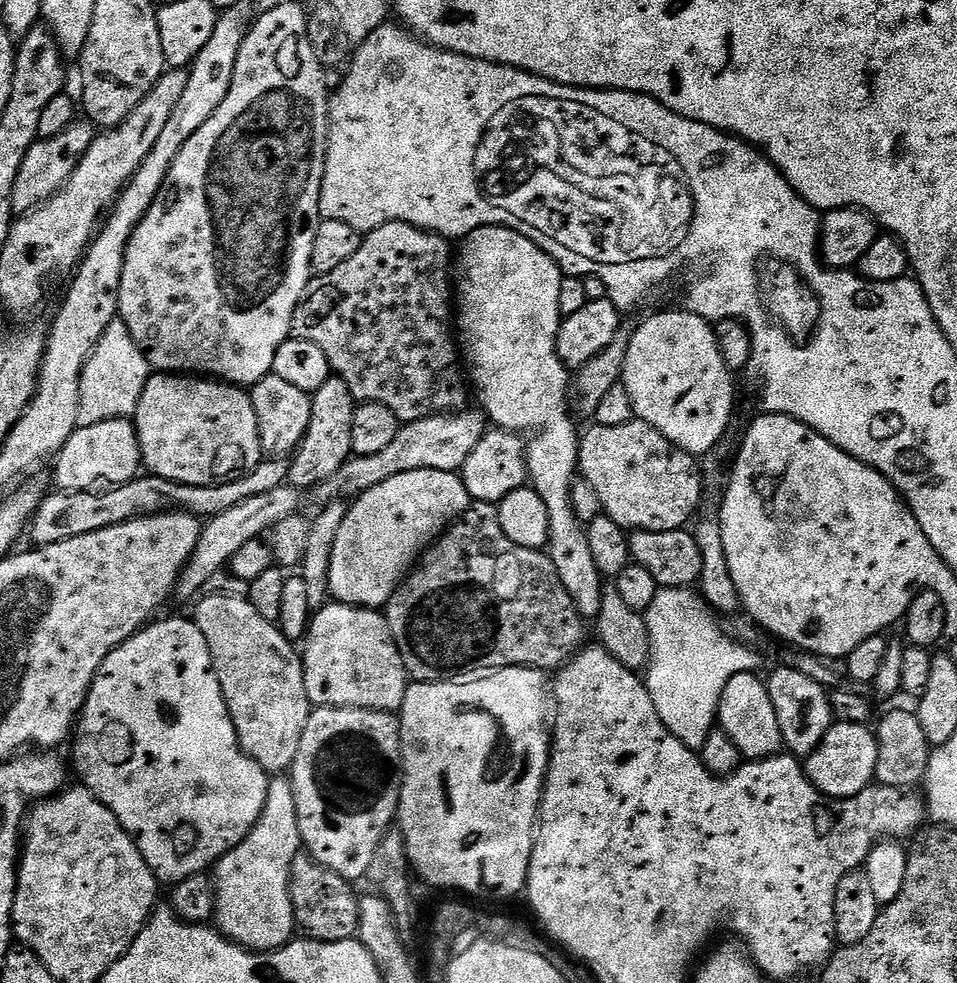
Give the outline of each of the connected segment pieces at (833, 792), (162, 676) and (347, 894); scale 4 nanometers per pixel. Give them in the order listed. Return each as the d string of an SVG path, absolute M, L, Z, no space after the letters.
M836 722L822 738L818 750L804 761L804 772L809 782L824 796L833 796L835 800L845 800L857 796L863 788L875 781L878 766L878 742L876 733L867 724L854 722Z
M195 619L159 620L149 623L139 632L135 632L129 640L120 643L96 671L96 677L92 679L88 696L84 700L78 723L74 728L76 745L72 748L72 756L76 759L76 772L80 775L79 783L116 815L128 837L138 846L146 866L150 866L157 881L164 883L165 880L165 885L171 886L182 882L182 878L190 878L199 872L208 872L217 860L221 860L231 848L238 846L238 842L248 837L248 832L262 814L270 776L262 770L262 766L258 766L258 762L254 762L240 749L234 722L224 701L222 686L218 686L218 674L212 665L210 646L206 646L206 638L202 638L202 630L198 630Z
M307 854L294 858L290 866L290 902L294 906L296 932L305 940L326 942L342 942L351 940L358 933L360 921L360 896L349 881L343 880L334 870L326 870Z

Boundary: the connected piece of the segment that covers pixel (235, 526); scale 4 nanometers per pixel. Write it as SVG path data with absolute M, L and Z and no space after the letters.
M286 482L274 490L266 490L266 494L254 494L254 498L246 498L246 502L238 502L238 506L233 506L231 510L211 517L203 525L198 546L194 546L194 554L190 554L180 581L176 583L175 599L195 601L209 587L214 574L225 571L231 565L234 554L238 554L246 542L261 539L273 525L297 515L301 511L300 496L301 489L293 488Z

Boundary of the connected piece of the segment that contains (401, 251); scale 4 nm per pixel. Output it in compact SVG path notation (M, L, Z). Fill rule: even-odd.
M401 220L384 224L381 228L367 233L361 239L358 254L354 254L354 258L349 258L347 262L342 262L338 270L330 270L330 274L313 276L294 310L292 336L297 340L314 342L314 346L321 348L322 354L326 354L326 362L330 362L333 373L350 386L350 394L357 402L381 404L389 410L394 410L401 425L427 416L443 416L446 412L459 412L467 405L464 403L467 402L468 396L470 400L466 376L462 371L462 357L458 351L457 341L454 339L454 280L450 275L450 269L454 264L454 252L453 249L452 252L448 249L448 244L449 241L445 237L426 232L422 228L416 228Z

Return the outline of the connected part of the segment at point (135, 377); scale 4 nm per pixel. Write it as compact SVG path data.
M118 318L113 320L95 350L88 356L80 375L79 408L77 427L85 428L98 422L129 419L136 413L142 390L152 375L148 359L130 336L126 324Z

